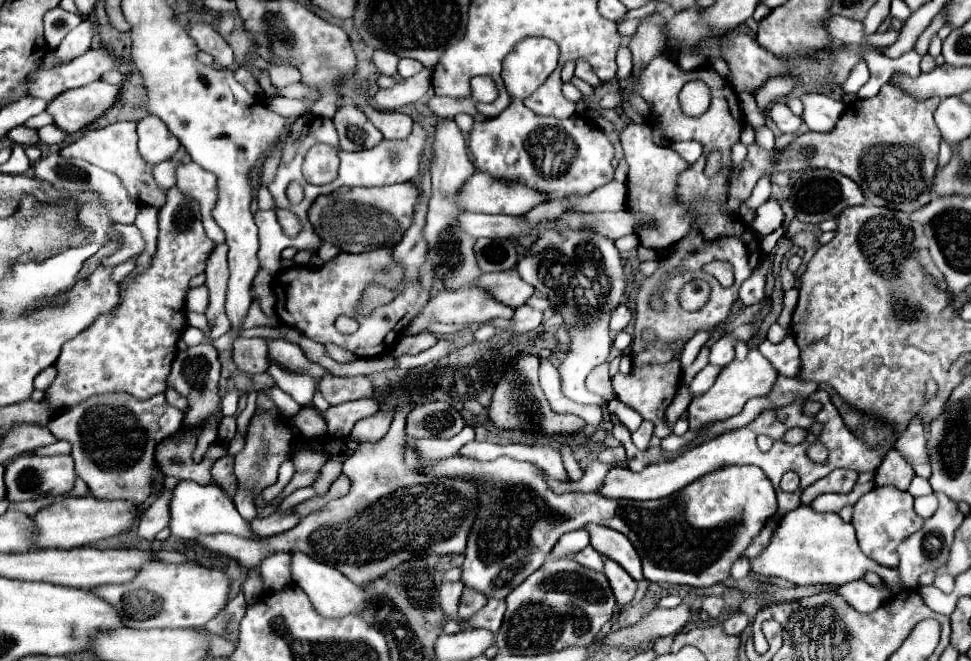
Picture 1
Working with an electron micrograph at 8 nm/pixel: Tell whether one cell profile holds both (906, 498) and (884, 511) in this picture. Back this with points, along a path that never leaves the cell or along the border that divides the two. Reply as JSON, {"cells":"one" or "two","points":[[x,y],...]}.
{"cells":"one","points":[[899,507]]}

